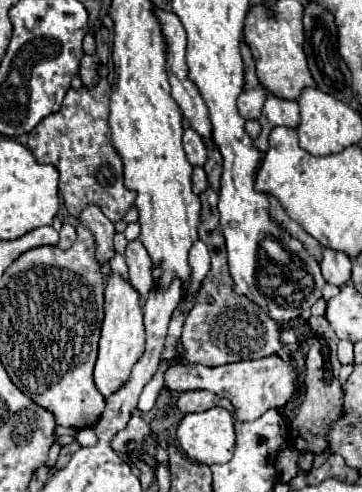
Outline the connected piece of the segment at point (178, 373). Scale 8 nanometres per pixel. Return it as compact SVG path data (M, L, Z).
M178 340L176 356L168 362L164 372L164 388L168 392L188 392L188 390L210 390L220 398L226 398L234 406L234 418L240 422L250 422L260 418L272 408L282 408L294 394L294 372L288 362L280 356L266 356L258 360L242 360L234 364L222 364L208 368L204 364L188 364L184 358L184 348Z

